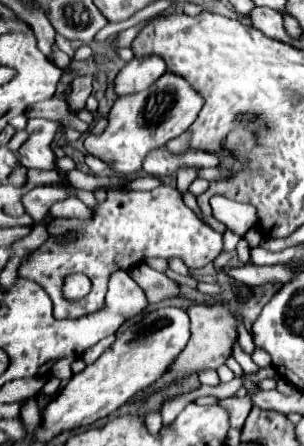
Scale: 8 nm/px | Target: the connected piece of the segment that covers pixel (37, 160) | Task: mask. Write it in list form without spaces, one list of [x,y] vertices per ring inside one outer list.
[[[32,118],[26,124],[28,140],[20,146],[18,158],[20,164],[26,168],[40,168],[40,170],[52,170],[54,168],[54,152],[50,148],[54,136],[56,136],[58,124],[44,118]]]

